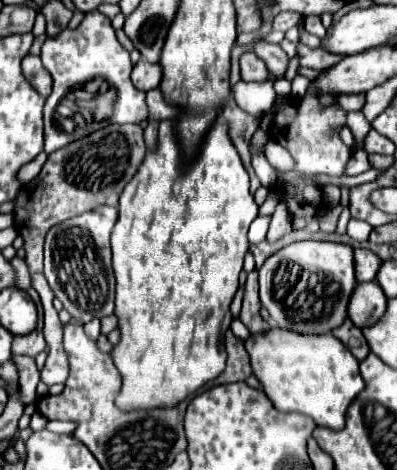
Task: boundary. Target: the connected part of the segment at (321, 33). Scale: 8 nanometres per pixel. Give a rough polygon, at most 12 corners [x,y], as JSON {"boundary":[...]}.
{"boundary":[[319,16],[305,18],[305,30],[325,38]]}

